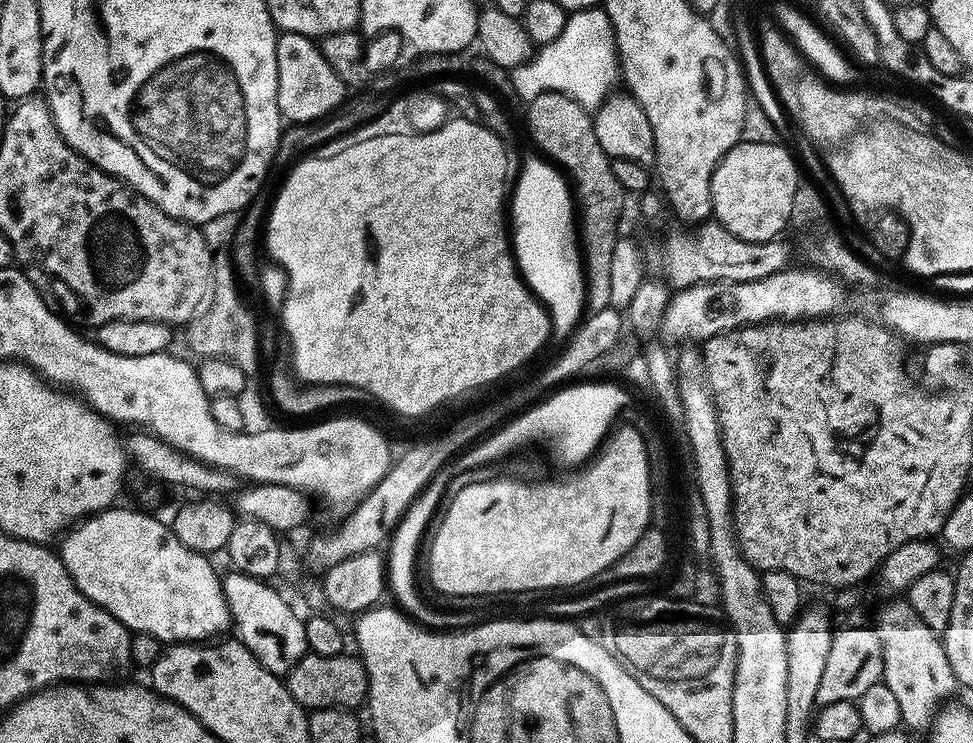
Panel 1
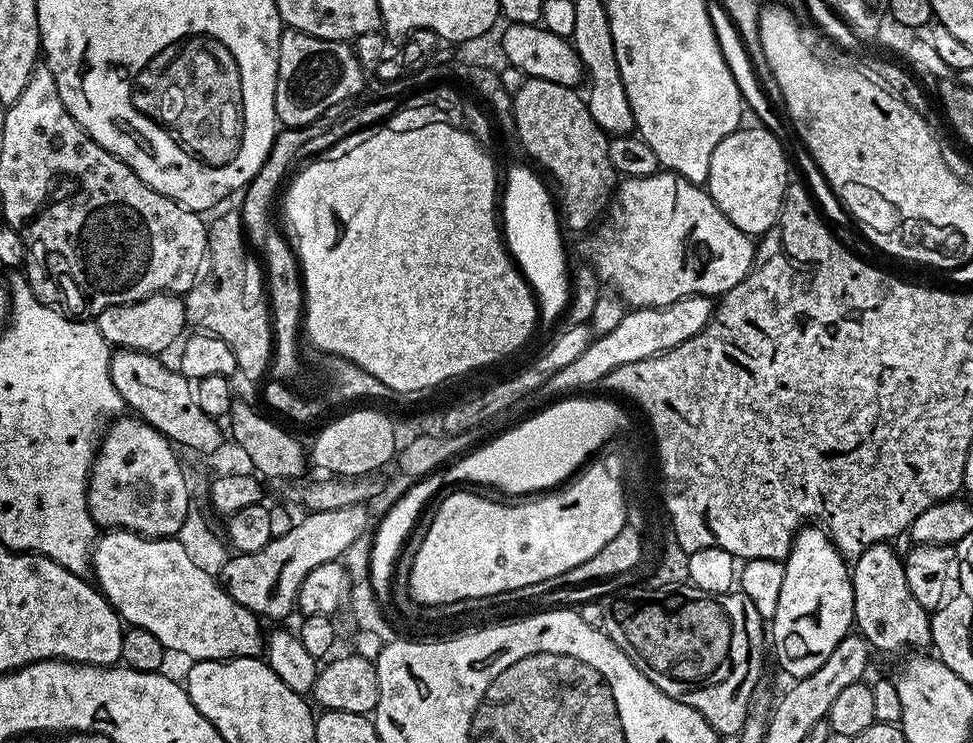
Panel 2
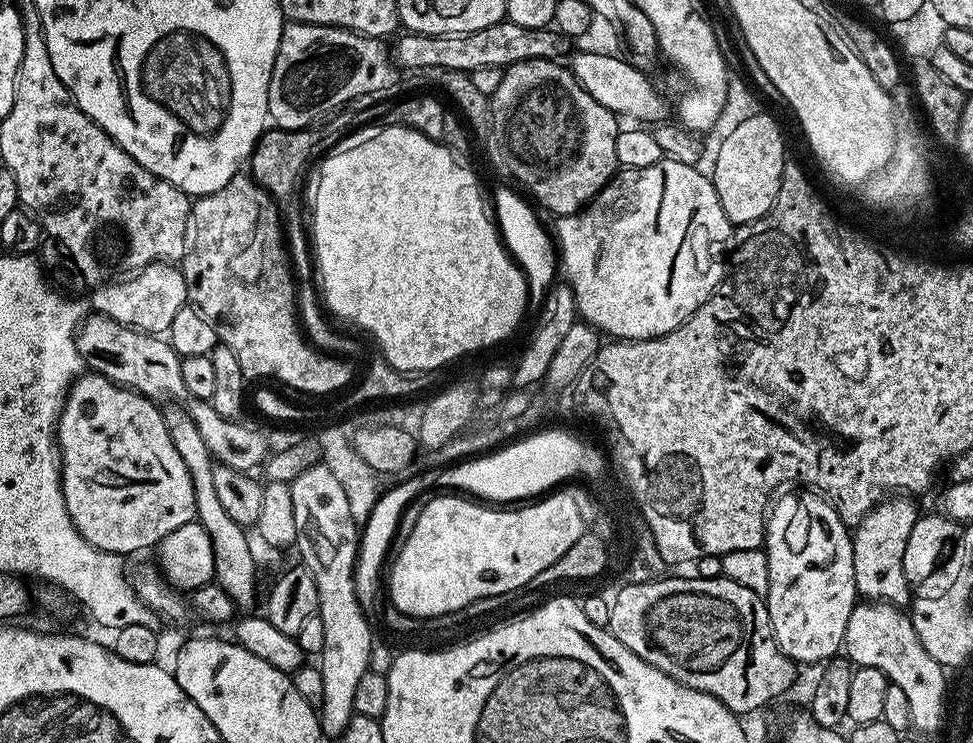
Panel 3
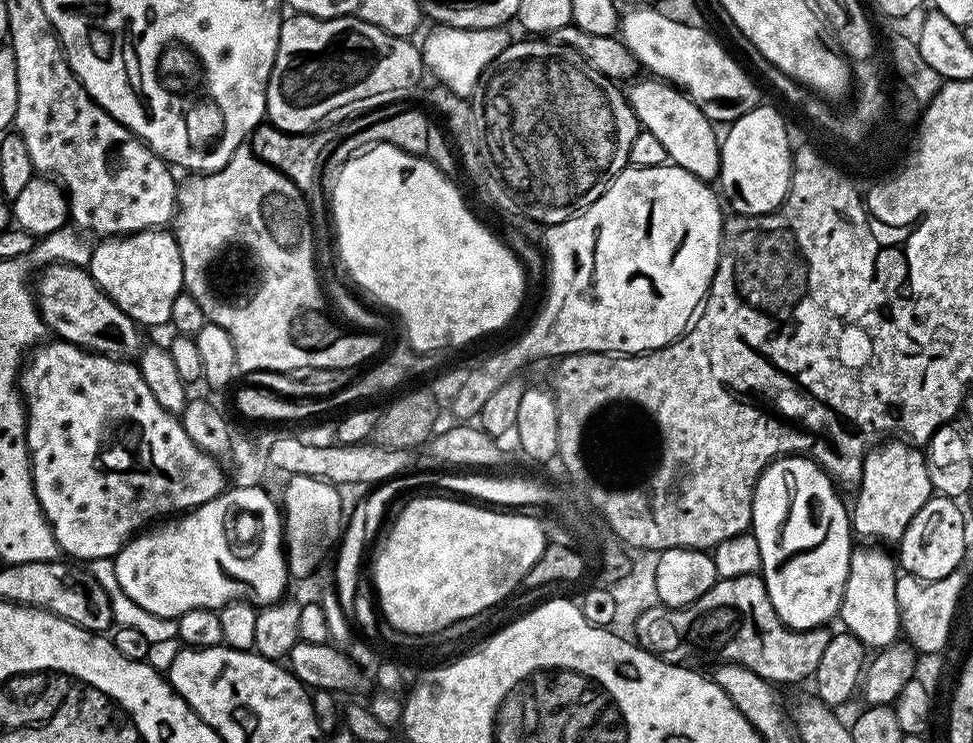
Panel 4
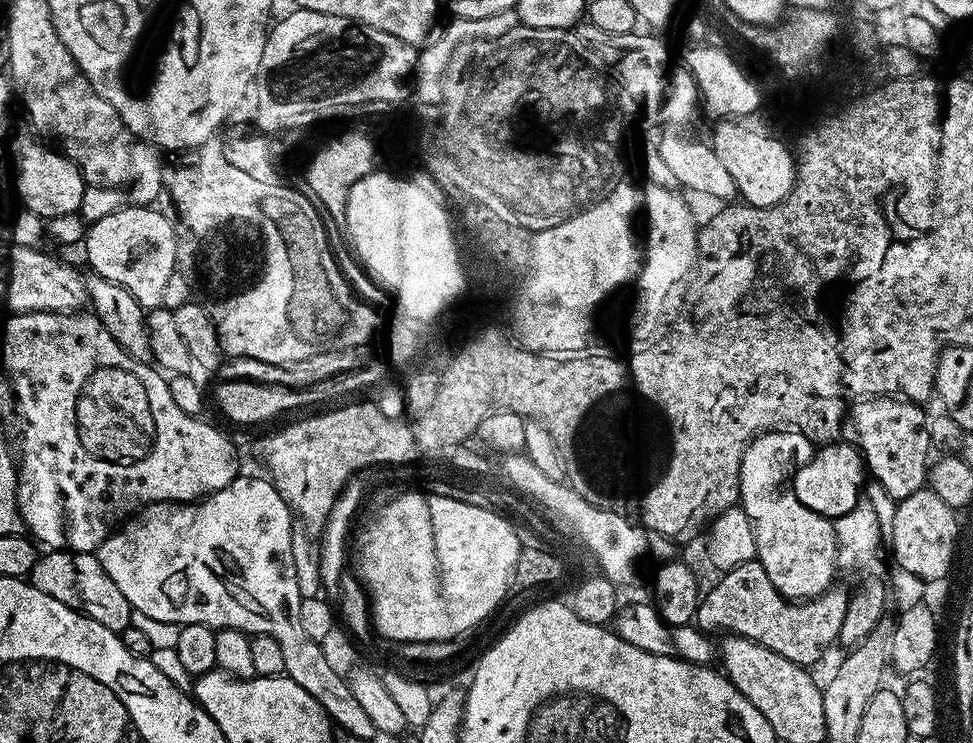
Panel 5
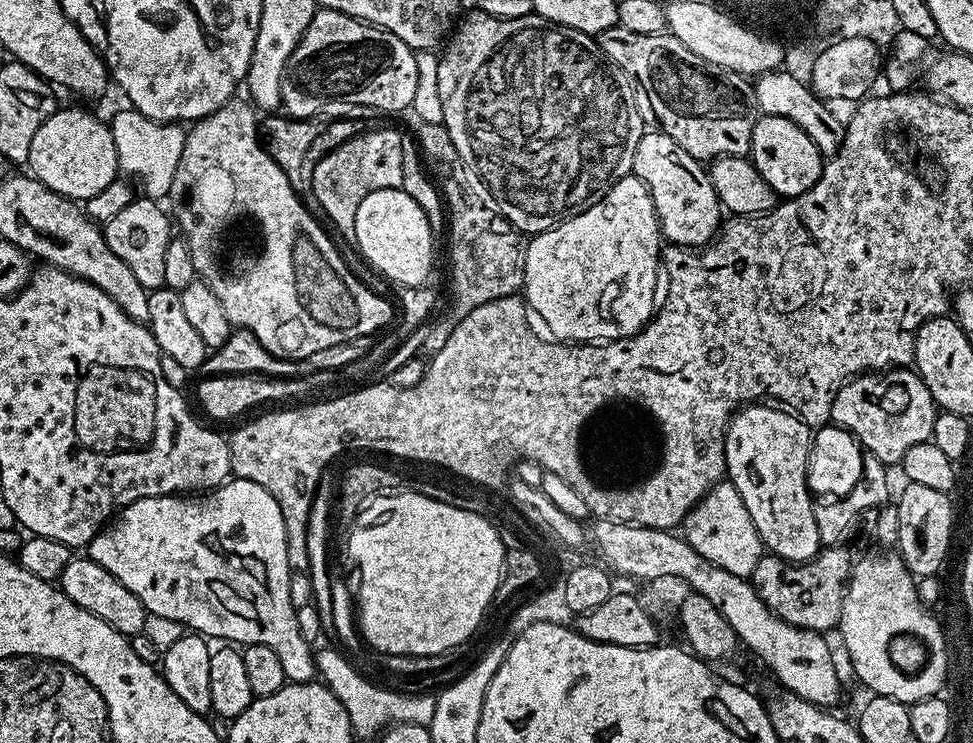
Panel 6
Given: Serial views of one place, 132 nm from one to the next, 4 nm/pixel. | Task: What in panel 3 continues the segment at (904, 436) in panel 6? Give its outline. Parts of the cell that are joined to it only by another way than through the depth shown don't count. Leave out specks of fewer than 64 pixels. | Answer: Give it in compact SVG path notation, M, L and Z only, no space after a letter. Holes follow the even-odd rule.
M904 494L885 498L855 525L852 532L854 582L857 593L865 601L904 606L913 599L914 592L911 592L904 573L906 542L910 542L910 530L914 530L918 519L916 504L912 500L915 499Z

